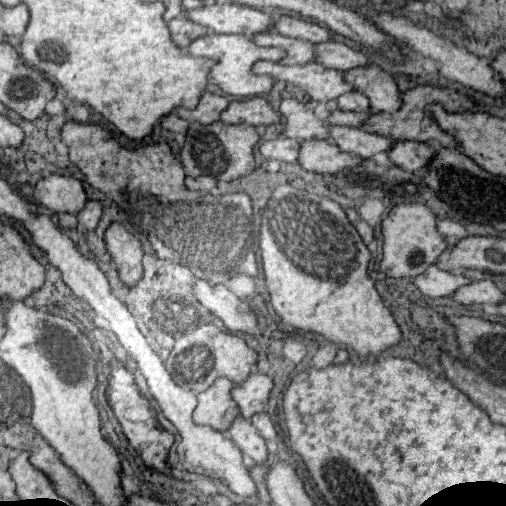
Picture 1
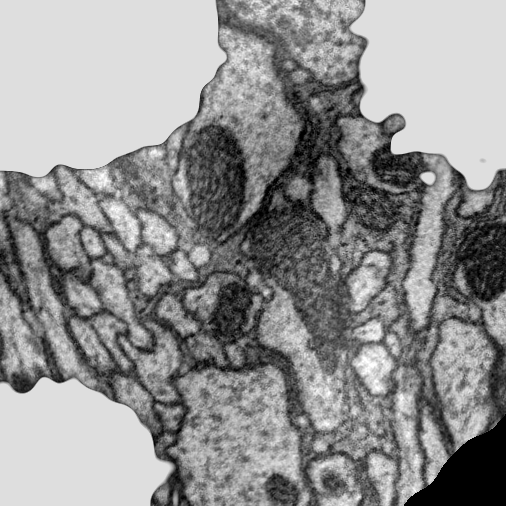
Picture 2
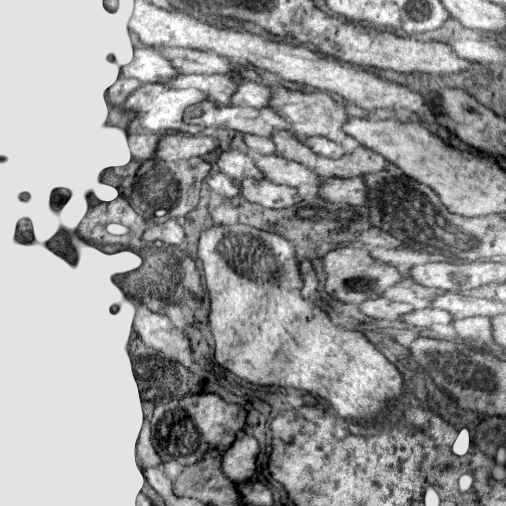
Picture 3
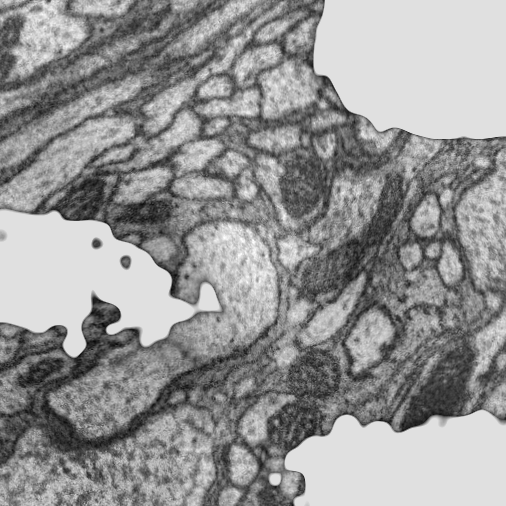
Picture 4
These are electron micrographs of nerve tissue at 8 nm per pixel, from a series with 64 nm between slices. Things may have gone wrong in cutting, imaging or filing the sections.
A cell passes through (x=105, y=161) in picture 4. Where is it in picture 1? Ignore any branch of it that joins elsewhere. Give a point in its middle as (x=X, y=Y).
(x=355, y=101)

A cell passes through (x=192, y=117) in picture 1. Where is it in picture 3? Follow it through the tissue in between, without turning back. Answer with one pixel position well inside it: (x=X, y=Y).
(x=143, y=146)

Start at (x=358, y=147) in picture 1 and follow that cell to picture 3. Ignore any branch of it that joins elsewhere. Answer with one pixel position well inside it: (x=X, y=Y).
(x=280, y=171)

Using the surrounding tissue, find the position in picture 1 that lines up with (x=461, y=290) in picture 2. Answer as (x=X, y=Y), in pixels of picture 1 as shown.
(x=56, y=308)

